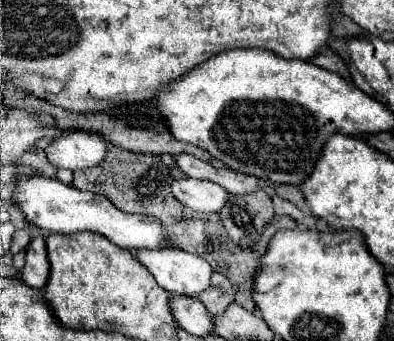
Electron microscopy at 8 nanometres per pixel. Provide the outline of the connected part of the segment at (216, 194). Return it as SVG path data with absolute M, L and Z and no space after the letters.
M179 178L171 182L173 196L195 212L221 212L227 202L227 192L211 180Z

